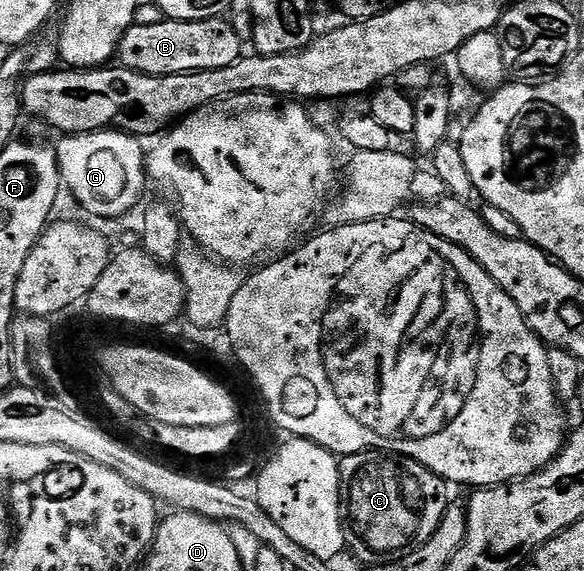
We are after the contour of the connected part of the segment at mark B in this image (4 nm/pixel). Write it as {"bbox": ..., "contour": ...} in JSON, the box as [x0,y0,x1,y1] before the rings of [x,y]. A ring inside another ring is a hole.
{"bbox":[117,17,243,74],"contour":[[[225,17],[209,18],[199,22],[171,22],[131,26],[120,40],[117,61],[127,70],[141,74],[191,74],[193,70],[228,68],[236,59],[243,57],[242,42],[238,34],[226,23]]]}

